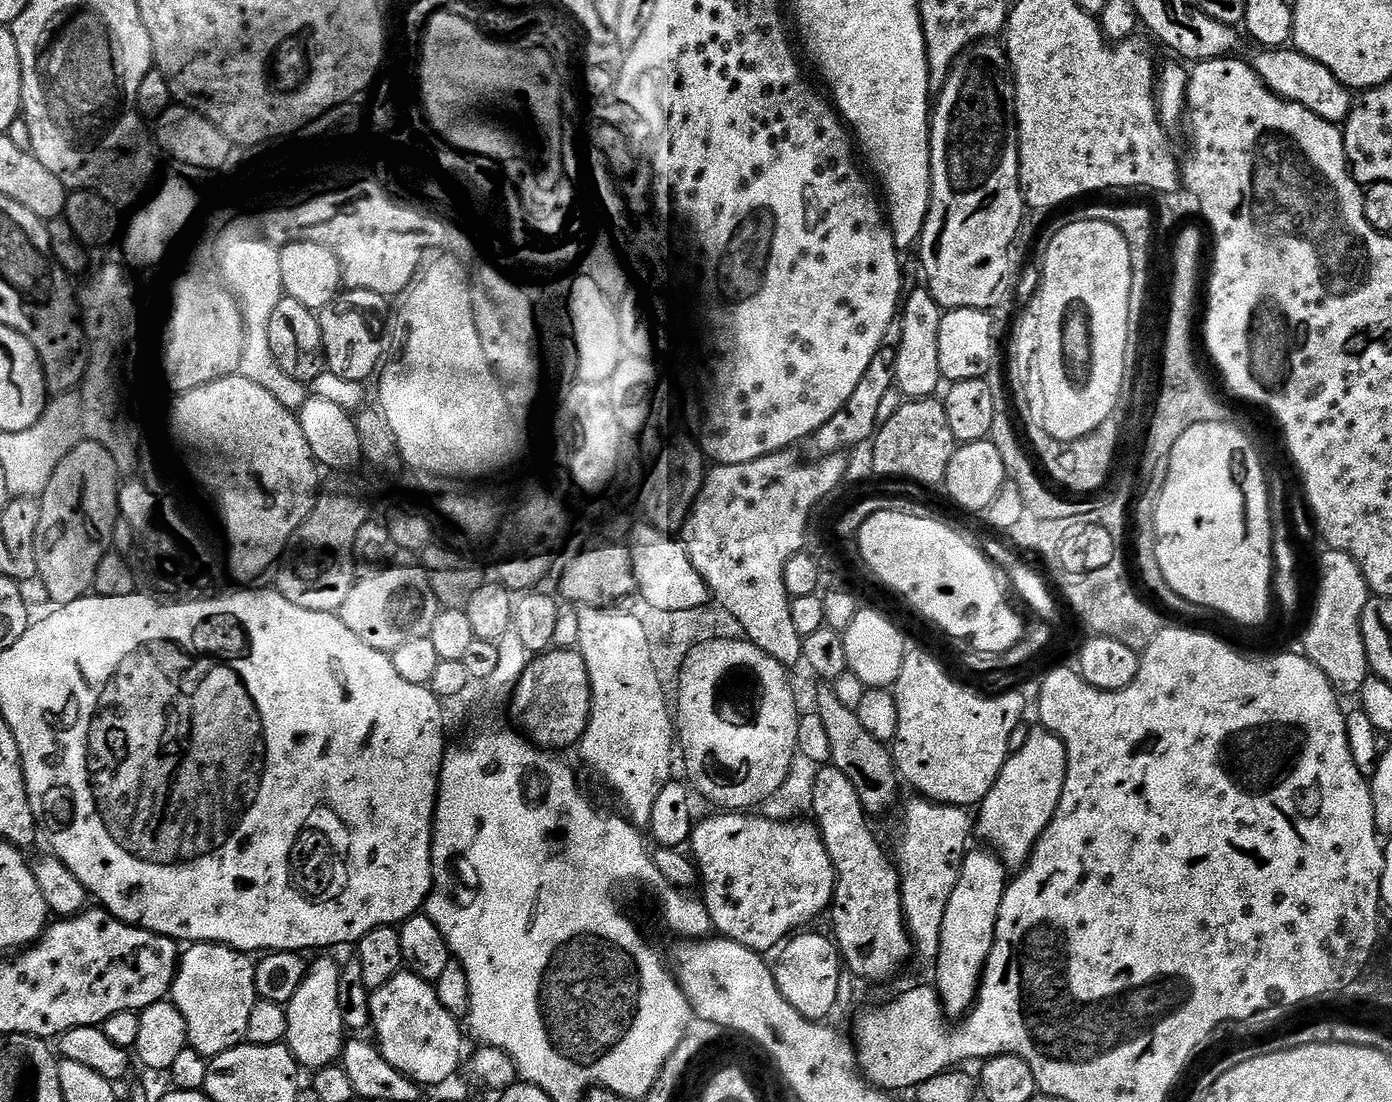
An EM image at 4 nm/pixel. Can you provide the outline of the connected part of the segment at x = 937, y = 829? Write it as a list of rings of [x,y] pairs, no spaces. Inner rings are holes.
[[[916,798],[904,808],[900,816],[900,837],[896,840],[894,863],[900,869],[900,893],[904,896],[904,916],[908,922],[915,951],[928,962],[935,961],[940,949],[942,920],[946,918],[946,906],[950,902],[950,894],[954,894],[954,886],[958,886],[960,871],[964,868],[964,858],[970,851],[972,836],[974,840],[974,816],[967,808],[959,808],[953,804],[937,804],[935,800]]]

